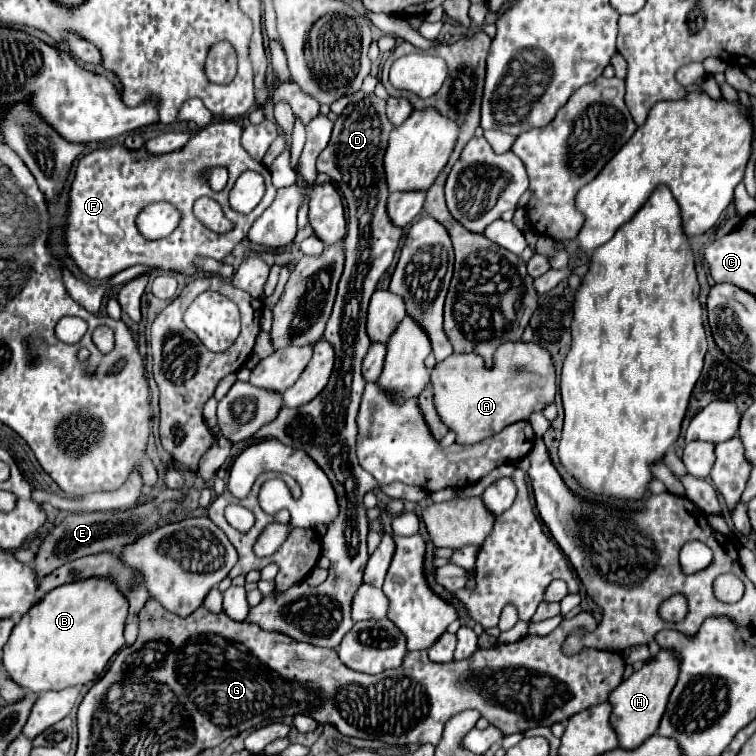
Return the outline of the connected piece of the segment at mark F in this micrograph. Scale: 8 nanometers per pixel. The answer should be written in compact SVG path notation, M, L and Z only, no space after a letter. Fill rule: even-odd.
M219 121L207 125L189 143L165 155L153 155L147 149L127 149L125 145L113 145L107 149L97 149L87 153L79 161L79 169L75 173L75 181L71 185L69 197L69 223L67 223L67 253L79 265L79 269L97 279L97 277L113 277L115 273L133 267L133 265L147 265L153 269L181 273L187 277L195 277L199 273L195 259L197 257L211 257L215 261L225 261L231 255L237 243L241 243L255 219L273 203L275 189L271 183L271 173L265 165L257 163L243 147L241 147L241 127L233 121ZM205 159L223 159L211 165L213 161ZM203 165L203 167L201 167ZM207 167L227 167L229 183L221 193L215 193L209 183L205 181ZM243 171L257 171L263 175L267 191L259 211L249 215L237 215L227 201L227 195ZM199 197L211 197L219 201L223 207L225 217L233 223L231 235L221 235L205 225L201 225L193 215L193 203ZM167 201L181 209L181 223L177 229L165 237L149 241L137 229L137 215L151 203Z

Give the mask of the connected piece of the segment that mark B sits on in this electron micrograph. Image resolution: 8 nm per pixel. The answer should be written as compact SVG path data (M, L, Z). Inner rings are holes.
M89 577L59 585L51 589L39 603L35 603L13 627L9 641L3 647L3 667L17 685L33 693L59 691L71 685L85 685L95 681L101 677L109 659L125 645L123 631L129 615L127 609L129 601L111 577Z

